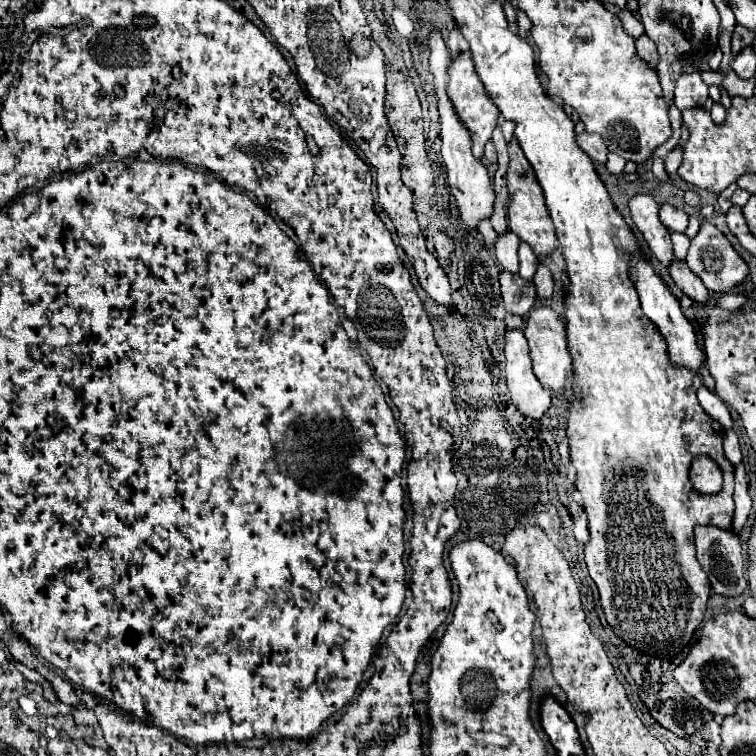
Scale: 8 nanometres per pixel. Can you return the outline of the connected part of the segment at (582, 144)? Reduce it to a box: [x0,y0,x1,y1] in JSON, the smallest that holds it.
[577,132,607,164]

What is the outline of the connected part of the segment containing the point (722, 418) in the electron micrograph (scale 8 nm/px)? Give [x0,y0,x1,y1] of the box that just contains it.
[697,386,733,428]

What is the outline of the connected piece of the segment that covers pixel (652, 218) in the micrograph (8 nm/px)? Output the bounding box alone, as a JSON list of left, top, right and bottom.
[629,194,673,266]

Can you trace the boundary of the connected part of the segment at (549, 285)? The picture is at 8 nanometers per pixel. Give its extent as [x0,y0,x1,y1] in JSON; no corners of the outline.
[533,264,553,298]

